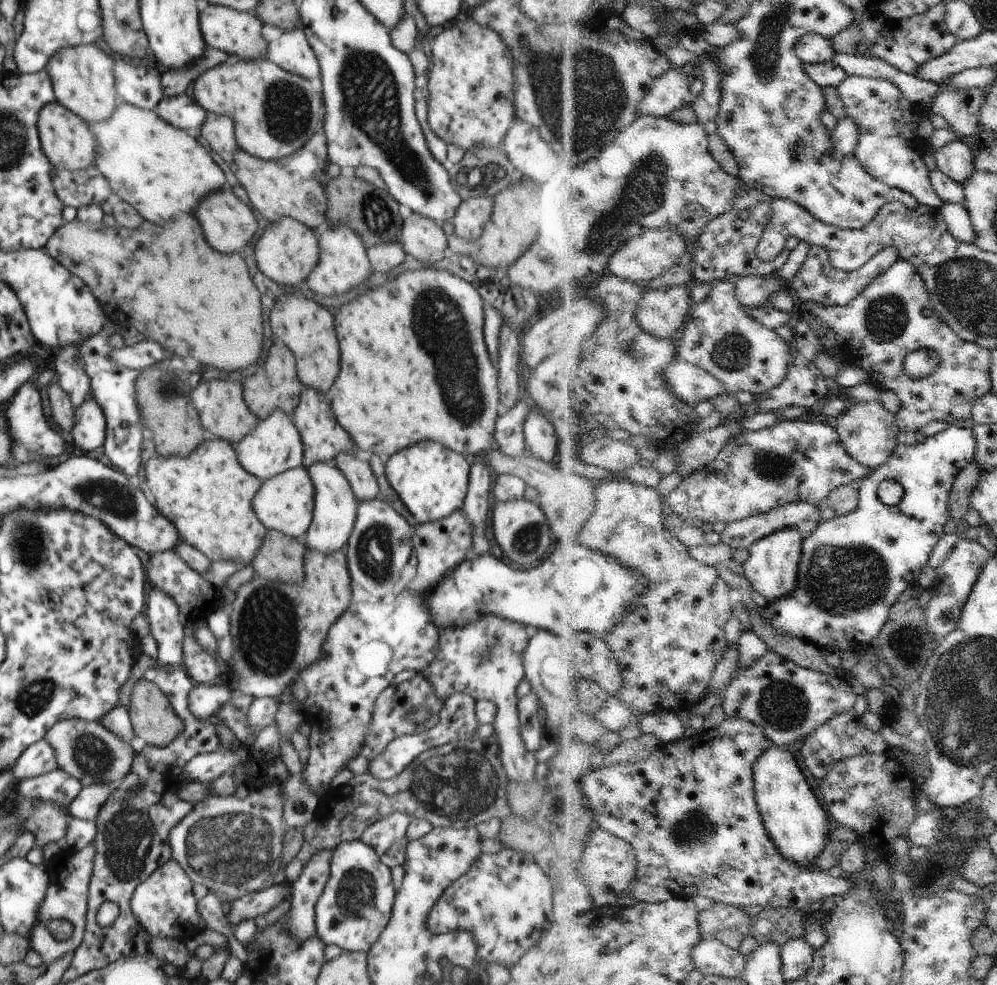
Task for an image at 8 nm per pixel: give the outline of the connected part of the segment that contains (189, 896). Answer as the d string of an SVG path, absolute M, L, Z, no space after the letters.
M170 858L135 887L130 898L130 909L151 938L171 937L185 941L203 928L196 901L192 893L192 882L185 871Z

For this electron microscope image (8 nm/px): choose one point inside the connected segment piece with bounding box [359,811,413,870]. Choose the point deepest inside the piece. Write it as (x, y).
(387, 837)

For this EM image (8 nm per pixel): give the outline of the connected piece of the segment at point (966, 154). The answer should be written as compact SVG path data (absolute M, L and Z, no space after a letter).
M960 137L934 150L934 157L937 168L948 174L953 180L963 184L976 169L974 151L965 142L961 142Z

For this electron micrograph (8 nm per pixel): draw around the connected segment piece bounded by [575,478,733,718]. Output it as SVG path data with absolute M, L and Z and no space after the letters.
M613 478L611 480L600 480L597 482L596 487L596 511L593 516L587 521L587 524L581 529L575 542L580 545L589 547L613 555L619 561L619 564L624 565L627 569L632 569L637 573L642 573L648 580L648 591L644 594L644 599L640 600L640 603L636 604L634 611L627 614L627 603L626 603L626 614L624 619L616 624L609 632L600 635L599 638L605 638L605 642L611 646L611 650L615 653L621 676L623 677L623 684L621 688L615 693L615 696L621 702L629 705L631 709L635 709L634 713L641 718L648 714L655 714L655 712L674 712L680 714L687 709L693 709L695 705L700 703L700 700L706 695L707 688L711 684L711 678L713 678L713 672L717 668L717 664L723 660L725 652L729 650L730 642L727 640L727 634L725 634L725 624L733 617L733 610L731 609L731 594L727 593L729 589L727 582L723 581L723 578L719 576L719 572L715 571L715 565L707 564L706 562L700 561L697 557L694 557L688 549L687 544L682 545L679 540L673 540L673 544L669 546L669 552L655 552L655 540L649 540L649 546L647 546L647 538L657 534L663 524L661 524L661 518L663 518L663 508L661 508L661 494L657 492L655 487L647 487L640 485L635 482L630 482L622 478Z

